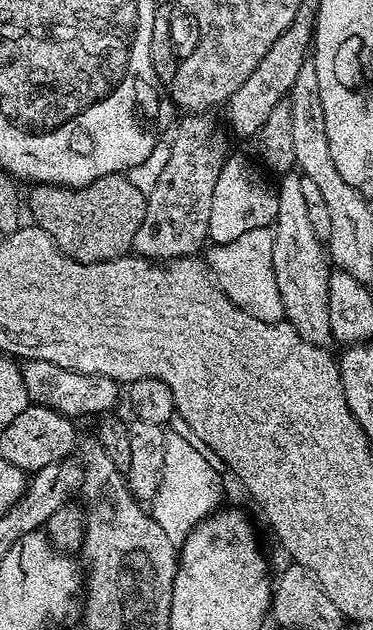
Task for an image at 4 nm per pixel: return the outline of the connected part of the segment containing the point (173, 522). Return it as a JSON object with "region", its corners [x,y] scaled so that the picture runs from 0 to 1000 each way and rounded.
{"region":[[[485,683],[442,686],[437,757],[426,757],[426,776],[405,800],[410,825],[437,846],[448,846],[448,859],[469,865],[493,862],[523,833],[595,803],[592,784],[603,779],[606,754],[592,727],[552,703],[515,684]]]}

